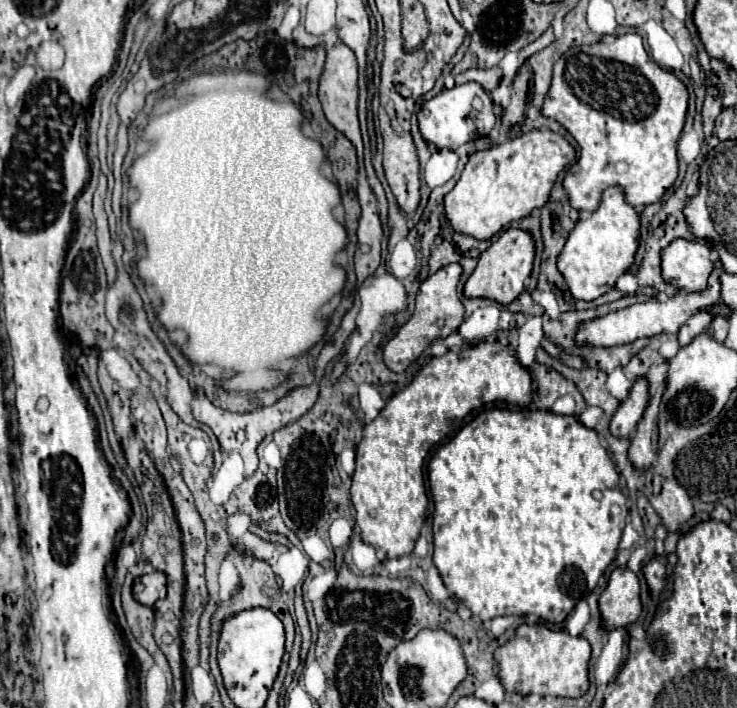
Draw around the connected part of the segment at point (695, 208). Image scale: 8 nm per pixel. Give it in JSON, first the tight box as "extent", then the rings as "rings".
{"extent":[684,179,720,243],"rings":[[[702,179],[700,193],[686,205],[684,215],[686,215],[688,227],[692,229],[692,233],[696,237],[702,237],[702,239],[706,239],[710,243],[720,243],[720,233],[716,231],[716,225],[712,221],[712,215],[710,215],[706,197],[708,197],[708,185]]]}

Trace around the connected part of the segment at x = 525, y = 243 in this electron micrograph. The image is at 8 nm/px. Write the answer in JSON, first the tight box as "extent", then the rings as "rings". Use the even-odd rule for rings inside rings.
{"extent":[464,227,536,305],"rings":[[[518,227],[506,229],[480,255],[474,273],[470,275],[470,279],[464,285],[464,295],[466,297],[488,297],[488,299],[494,299],[500,305],[512,303],[524,291],[524,283],[532,273],[534,257],[536,257],[536,241],[534,241],[532,233],[518,229]]]}

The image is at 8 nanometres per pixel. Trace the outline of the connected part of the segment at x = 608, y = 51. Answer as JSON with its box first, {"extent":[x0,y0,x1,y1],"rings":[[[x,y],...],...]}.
{"extent":[542,35,688,211],"rings":[[[622,35],[614,43],[592,43],[576,49],[568,49],[554,65],[552,87],[546,95],[542,113],[556,119],[576,139],[580,147],[578,161],[564,177],[564,187],[570,197],[570,205],[578,211],[596,211],[602,201],[602,193],[608,187],[622,187],[628,203],[634,207],[658,203],[662,195],[674,185],[678,177],[678,139],[686,123],[688,113],[688,89],[672,73],[652,61],[642,45],[640,35]]]}

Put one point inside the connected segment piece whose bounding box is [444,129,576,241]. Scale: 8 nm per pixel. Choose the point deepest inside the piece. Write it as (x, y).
(503, 184)

